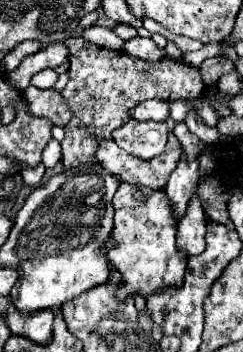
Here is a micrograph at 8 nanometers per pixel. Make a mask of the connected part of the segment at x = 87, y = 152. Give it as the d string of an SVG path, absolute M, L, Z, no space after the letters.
M70 37L64 43L70 49L68 83L62 95L72 107L72 121L64 127L66 137L62 141L62 169L74 169L80 165L94 165L96 151L102 139L112 139L112 131L130 121L130 109L146 99L178 101L196 99L204 91L200 71L184 61L162 57L158 61L136 59L124 51L114 51L86 43L82 37Z

